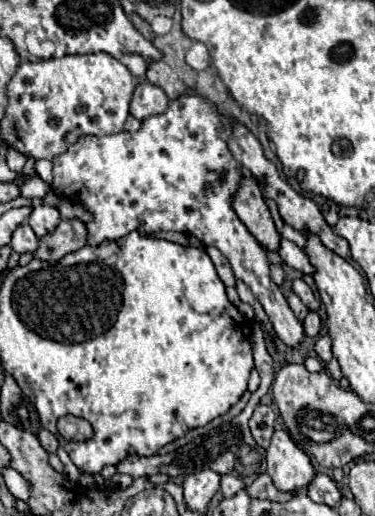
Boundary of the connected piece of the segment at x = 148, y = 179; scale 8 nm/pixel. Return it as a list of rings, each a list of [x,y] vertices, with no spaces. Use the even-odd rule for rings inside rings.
[[[181,96],[169,102],[165,114],[157,114],[143,120],[141,128],[133,134],[119,132],[103,138],[85,136],[79,142],[75,142],[65,154],[53,158],[53,188],[69,200],[81,200],[81,204],[85,204],[89,212],[93,212],[95,220],[87,224],[87,244],[93,248],[97,248],[103,240],[119,240],[129,232],[149,236],[159,230],[177,230],[195,236],[209,246],[217,246],[219,252],[229,260],[235,276],[251,288],[255,298],[265,308],[277,338],[283,340],[283,344],[289,348],[299,348],[305,340],[303,322],[295,320],[295,314],[291,312],[281,288],[271,282],[269,262],[261,244],[253,238],[253,234],[245,228],[245,224],[237,218],[235,210],[231,208],[231,196],[237,190],[239,180],[245,172],[233,160],[227,148],[229,136],[229,118],[221,114],[211,102],[199,96]]]

